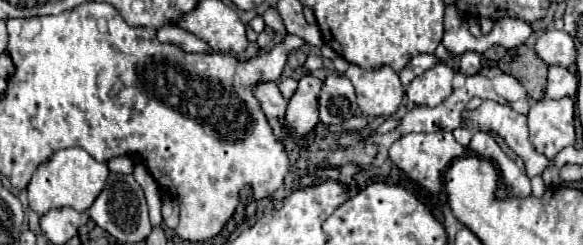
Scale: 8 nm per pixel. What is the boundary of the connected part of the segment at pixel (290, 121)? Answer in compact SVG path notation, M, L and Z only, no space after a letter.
M303 76L299 80L297 92L289 98L289 108L287 116L283 120L283 126L289 128L291 132L305 136L311 132L317 122L319 122L319 110L317 110L317 100L321 92L323 80L315 76Z

